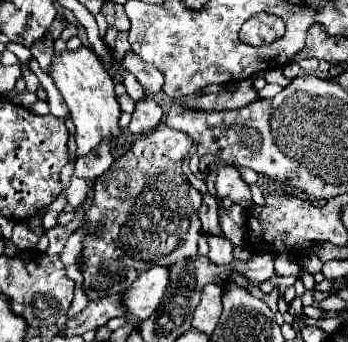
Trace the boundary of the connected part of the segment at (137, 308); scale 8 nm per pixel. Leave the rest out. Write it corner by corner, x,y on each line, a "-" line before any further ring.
149,269
135,279
127,293
123,293
121,303
127,313
137,319
147,319
157,309
161,297
167,293
167,287
167,269

